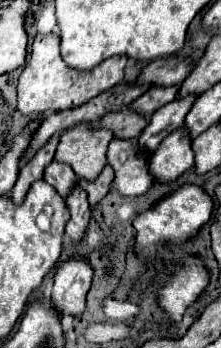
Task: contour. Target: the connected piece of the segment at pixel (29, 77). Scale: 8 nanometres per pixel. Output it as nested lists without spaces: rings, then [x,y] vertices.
[[[54,32],[36,34],[36,38],[32,42],[30,58],[18,78],[18,110],[22,114],[46,114],[46,112],[58,112],[58,110],[76,108],[80,104],[86,104],[100,92],[110,90],[112,86],[116,86],[124,80],[126,60],[128,60],[126,56],[112,56],[88,72],[74,70],[60,56],[60,36],[58,34],[54,34]]]

